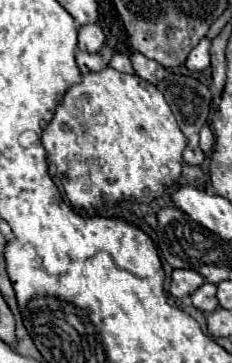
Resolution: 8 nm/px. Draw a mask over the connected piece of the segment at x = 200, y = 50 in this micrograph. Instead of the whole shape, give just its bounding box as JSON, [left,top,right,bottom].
[185,38,211,72]

